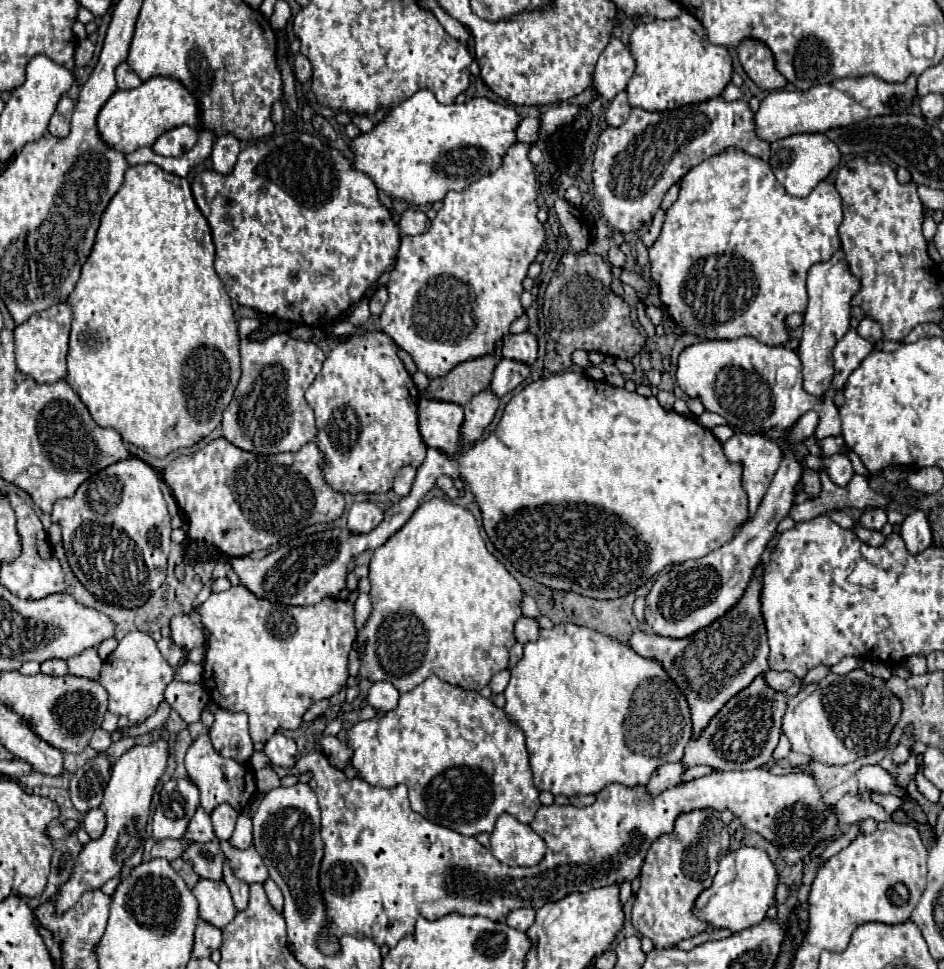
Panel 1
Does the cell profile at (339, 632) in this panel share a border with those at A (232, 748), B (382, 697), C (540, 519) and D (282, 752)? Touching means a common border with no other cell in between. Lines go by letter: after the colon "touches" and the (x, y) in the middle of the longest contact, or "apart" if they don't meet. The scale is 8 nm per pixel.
A: touches (247, 719)
B: apart
C: touches (281, 603)
D: touches (272, 736)

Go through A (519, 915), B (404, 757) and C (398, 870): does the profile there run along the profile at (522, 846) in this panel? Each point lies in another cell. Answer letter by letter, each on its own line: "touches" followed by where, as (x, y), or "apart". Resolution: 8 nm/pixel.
A: apart
B: touches (510, 815)
C: touches (523, 866)

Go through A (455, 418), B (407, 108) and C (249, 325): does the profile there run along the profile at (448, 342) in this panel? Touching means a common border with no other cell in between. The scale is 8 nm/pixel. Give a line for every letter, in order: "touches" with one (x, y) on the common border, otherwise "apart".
A: apart
B: touches (481, 177)
C: apart

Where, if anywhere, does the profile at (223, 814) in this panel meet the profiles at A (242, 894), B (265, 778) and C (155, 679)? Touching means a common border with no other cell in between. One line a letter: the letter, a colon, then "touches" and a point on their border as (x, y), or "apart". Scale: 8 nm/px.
A: apart
B: apart
C: apart

